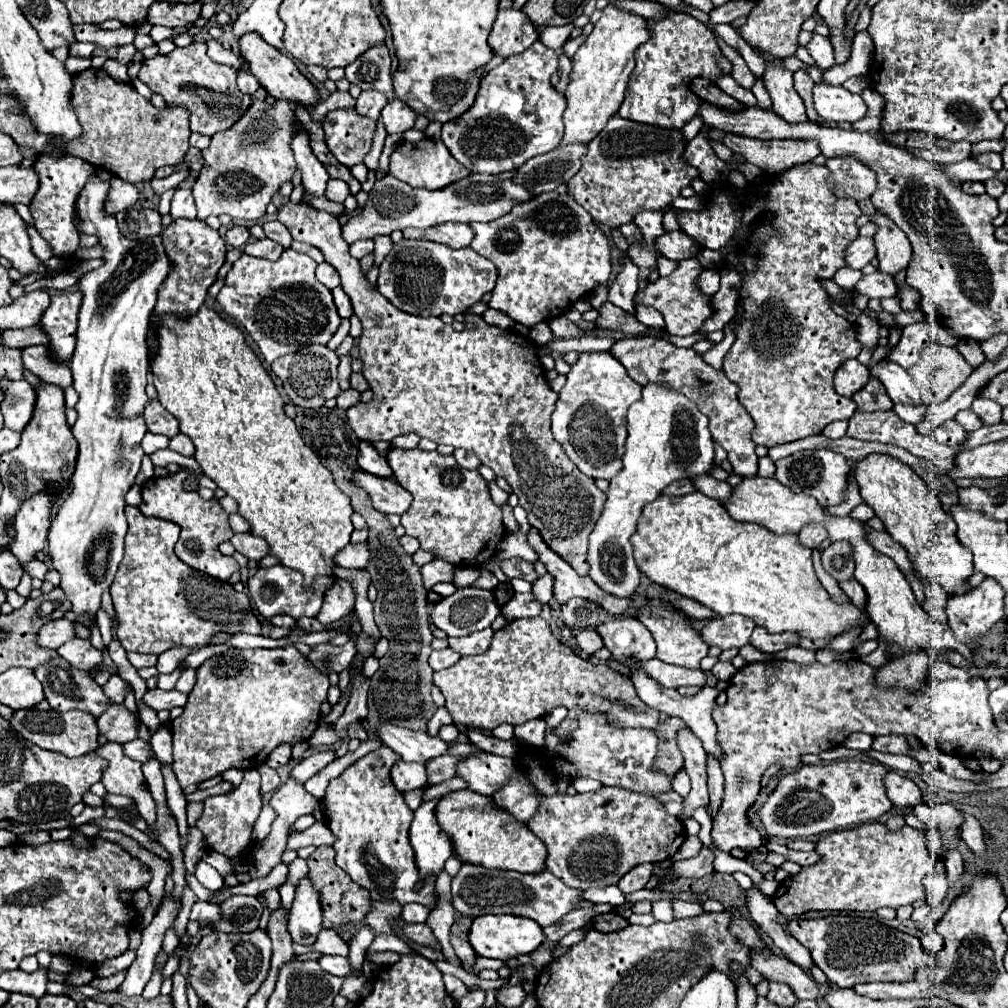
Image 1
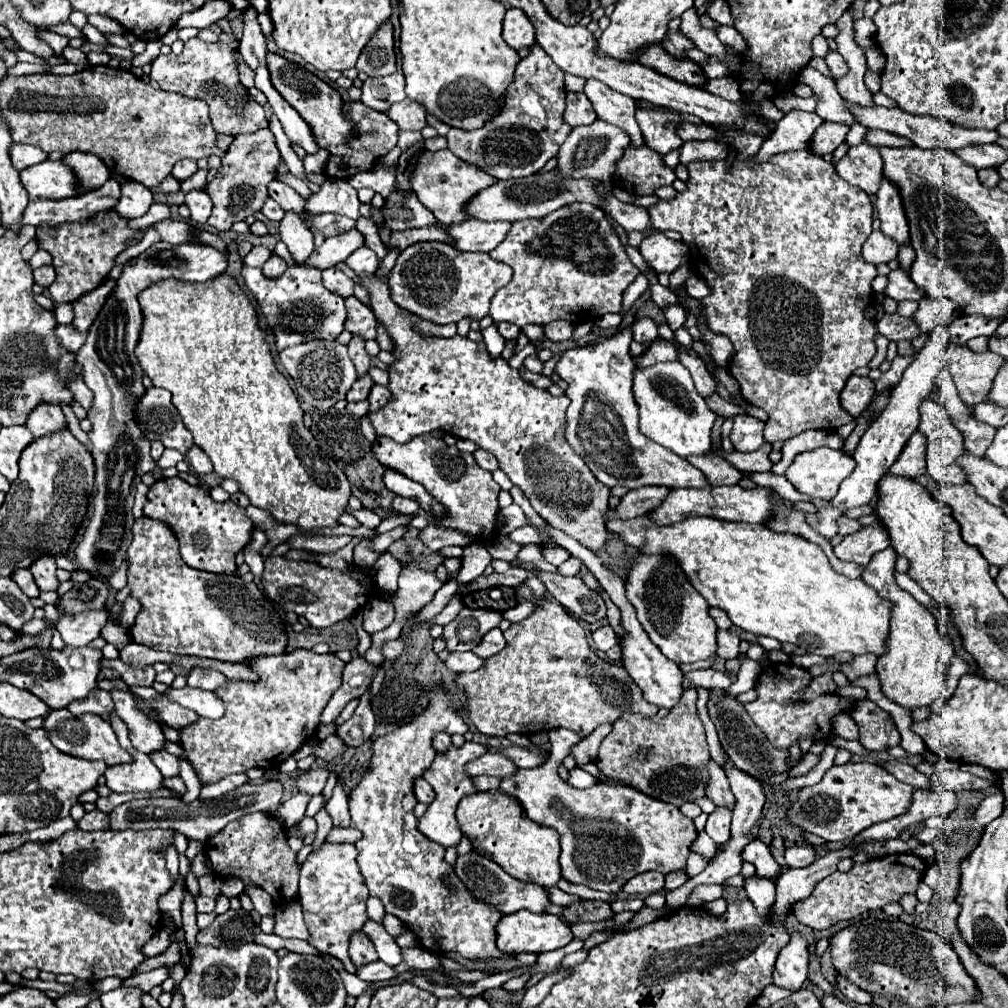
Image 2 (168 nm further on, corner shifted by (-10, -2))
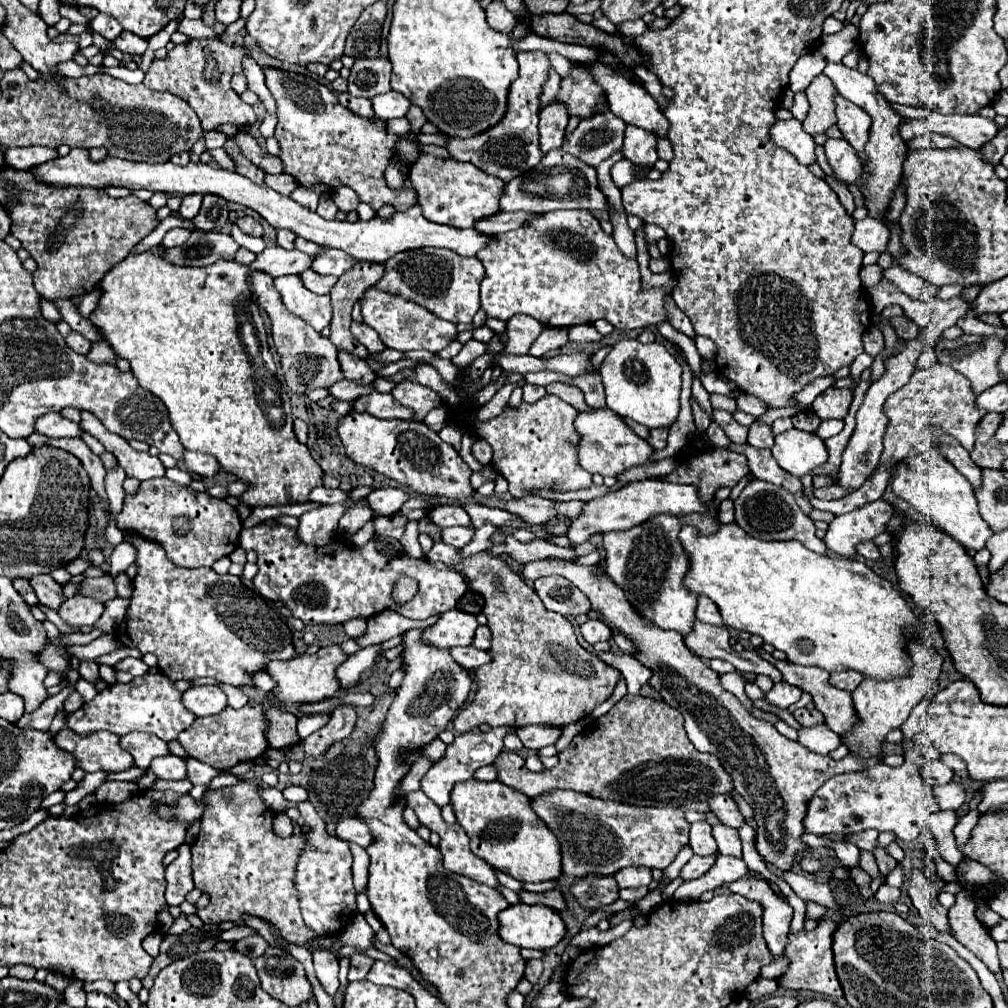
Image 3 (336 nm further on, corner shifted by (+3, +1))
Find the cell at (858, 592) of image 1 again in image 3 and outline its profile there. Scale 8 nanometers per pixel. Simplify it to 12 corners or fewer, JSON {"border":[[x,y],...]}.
{"border":[[751,480],[735,522],[759,540],[799,540],[825,554],[789,490]]}

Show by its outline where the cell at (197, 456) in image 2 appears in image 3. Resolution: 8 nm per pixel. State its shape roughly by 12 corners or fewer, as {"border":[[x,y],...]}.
{"border":[[187,450],[183,462],[203,478],[221,470],[213,456]]}

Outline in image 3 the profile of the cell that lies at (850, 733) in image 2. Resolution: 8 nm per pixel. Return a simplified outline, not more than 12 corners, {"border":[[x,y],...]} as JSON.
{"border":[[797,708],[793,712],[801,726],[823,724],[819,710]]}

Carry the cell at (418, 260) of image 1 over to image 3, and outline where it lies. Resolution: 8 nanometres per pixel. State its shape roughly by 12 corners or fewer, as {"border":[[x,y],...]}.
{"border":[[425,248],[385,262],[377,290],[449,322],[479,310],[481,262]]}

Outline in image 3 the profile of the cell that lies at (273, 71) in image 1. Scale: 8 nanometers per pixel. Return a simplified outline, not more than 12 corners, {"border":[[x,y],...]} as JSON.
{"border":[[265,68],[283,172],[373,210],[417,204],[385,168],[403,136],[309,76]]}

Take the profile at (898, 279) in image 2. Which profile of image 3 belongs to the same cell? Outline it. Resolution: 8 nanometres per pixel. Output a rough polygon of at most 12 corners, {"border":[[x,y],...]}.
{"border":[[903,268],[885,270],[901,292],[915,300],[933,300],[937,286]]}

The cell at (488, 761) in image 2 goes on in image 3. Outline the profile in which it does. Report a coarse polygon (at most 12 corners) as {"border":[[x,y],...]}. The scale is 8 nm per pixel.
{"border":[[625,694],[543,772],[509,750],[499,782],[631,806],[731,794],[663,700]]}

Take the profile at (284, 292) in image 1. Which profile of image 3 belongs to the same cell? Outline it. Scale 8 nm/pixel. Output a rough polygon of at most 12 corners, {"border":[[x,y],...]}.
{"border":[[299,276],[275,278],[289,312],[317,332],[331,322],[329,296],[309,292]]}

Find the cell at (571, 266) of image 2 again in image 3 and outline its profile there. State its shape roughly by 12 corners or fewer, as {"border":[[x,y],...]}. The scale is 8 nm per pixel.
{"border":[[587,210],[477,252],[489,318],[669,320],[663,288]]}

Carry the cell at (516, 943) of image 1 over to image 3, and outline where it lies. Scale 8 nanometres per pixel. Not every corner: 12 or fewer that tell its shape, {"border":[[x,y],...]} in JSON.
{"border":[[515,904],[499,914],[499,936],[549,950],[563,940],[559,912]]}

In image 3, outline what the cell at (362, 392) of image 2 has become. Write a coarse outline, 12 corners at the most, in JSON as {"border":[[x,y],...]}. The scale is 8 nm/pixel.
{"border":[[349,352],[337,354],[343,374],[359,384],[371,384],[369,364]]}

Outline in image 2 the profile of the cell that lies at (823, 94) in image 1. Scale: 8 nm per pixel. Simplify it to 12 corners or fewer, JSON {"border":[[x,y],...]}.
{"border":[[844,107],[868,129],[882,129],[922,149],[956,151],[994,143],[996,131],[964,129],[898,107]]}

